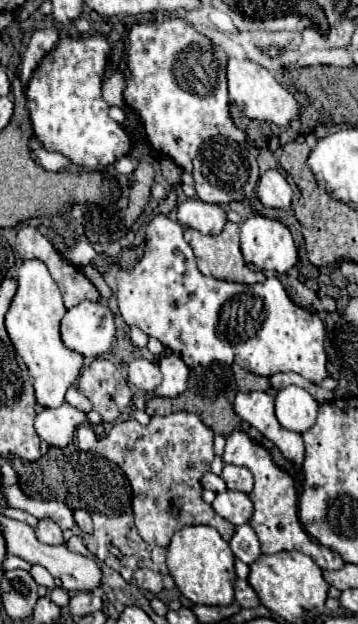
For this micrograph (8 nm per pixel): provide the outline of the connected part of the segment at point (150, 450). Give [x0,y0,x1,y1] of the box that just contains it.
[78,412,234,548]

